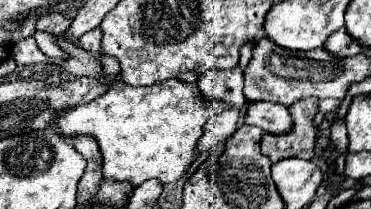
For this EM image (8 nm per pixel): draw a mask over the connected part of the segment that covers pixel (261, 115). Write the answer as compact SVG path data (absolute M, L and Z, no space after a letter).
M252 102L246 110L244 124L262 128L264 134L288 134L292 130L292 116L286 106L272 102Z

